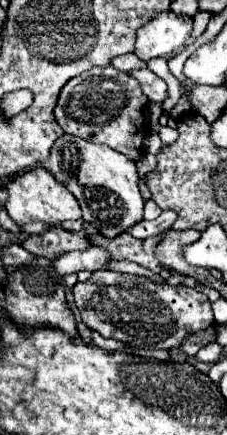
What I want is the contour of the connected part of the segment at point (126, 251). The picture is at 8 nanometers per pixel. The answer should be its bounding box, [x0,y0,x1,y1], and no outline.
[86,232,160,274]

